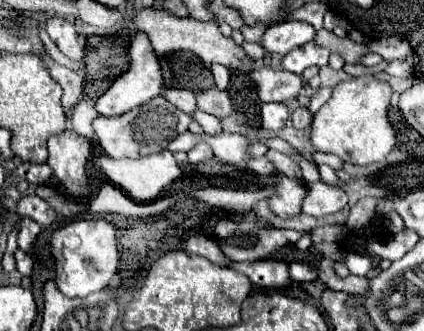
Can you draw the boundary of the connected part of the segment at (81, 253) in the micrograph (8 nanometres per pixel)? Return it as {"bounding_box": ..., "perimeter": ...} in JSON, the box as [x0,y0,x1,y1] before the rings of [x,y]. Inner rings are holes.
{"bounding_box":[52,217,118,297],"perimeter":[[[78,217],[66,221],[52,235],[52,255],[56,259],[56,285],[66,297],[86,297],[100,291],[108,287],[118,269],[116,227],[114,223],[98,217]]]}

